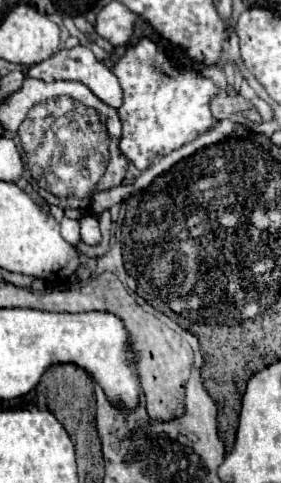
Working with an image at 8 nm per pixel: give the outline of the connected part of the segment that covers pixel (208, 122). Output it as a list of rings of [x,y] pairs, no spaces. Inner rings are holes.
[[[142,41],[128,47],[112,71],[124,91],[124,103],[118,109],[122,121],[120,151],[140,171],[146,171],[156,157],[164,157],[216,127],[218,121],[210,111],[210,101],[218,97],[220,87],[192,67],[178,67],[156,43]]]

